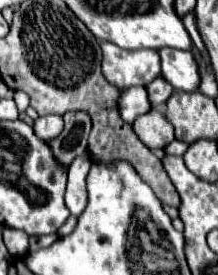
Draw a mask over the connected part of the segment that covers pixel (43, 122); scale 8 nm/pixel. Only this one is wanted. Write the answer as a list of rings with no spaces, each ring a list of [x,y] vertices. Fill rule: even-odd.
[[[39,116],[35,120],[33,128],[35,128],[35,134],[41,140],[49,142],[49,140],[57,138],[63,132],[63,118],[61,116]]]

